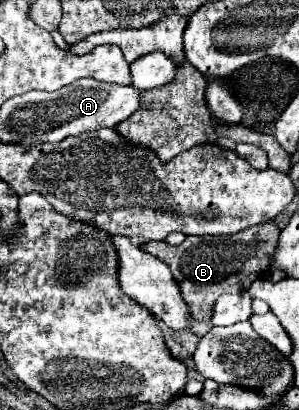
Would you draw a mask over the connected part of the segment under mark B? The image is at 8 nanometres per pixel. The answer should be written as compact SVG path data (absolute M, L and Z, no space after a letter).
M264 222L262 226L250 226L238 234L228 234L228 236L188 236L180 246L170 246L166 240L156 240L156 242L148 242L146 246L142 246L142 250L146 250L148 254L160 258L162 262L166 262L168 266L172 266L172 274L180 286L182 298L190 308L190 314L194 320L210 320L210 314L214 312L214 302L216 296L220 296L222 292L242 292L248 290L250 284L258 278L264 276L270 268L268 258L274 256L276 248L278 248L278 238L280 238L280 226L278 222Z

